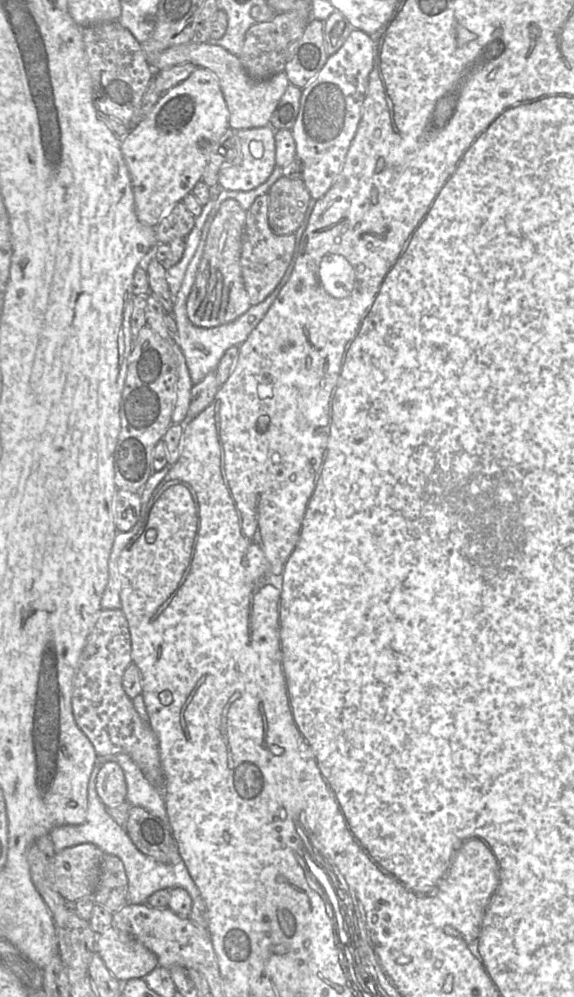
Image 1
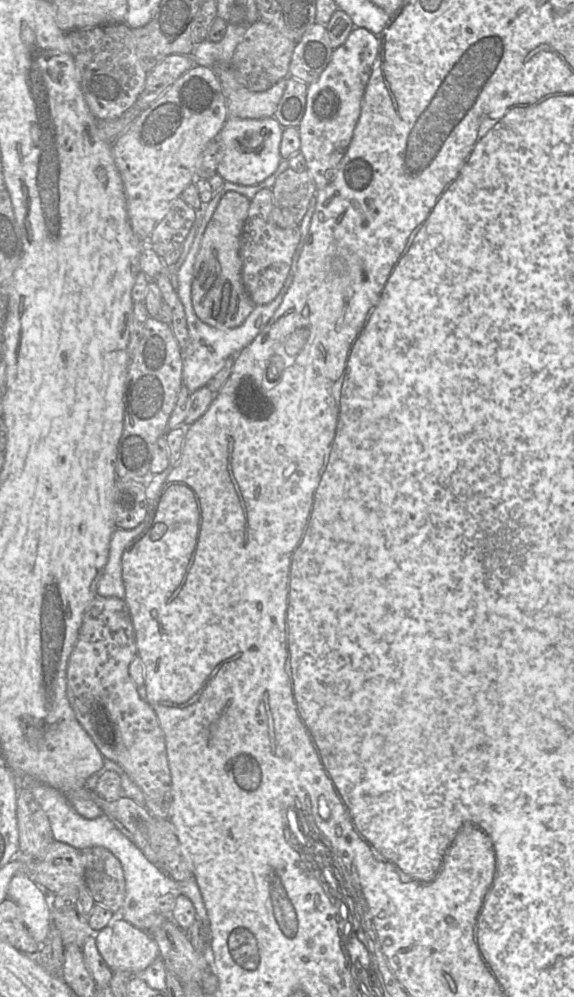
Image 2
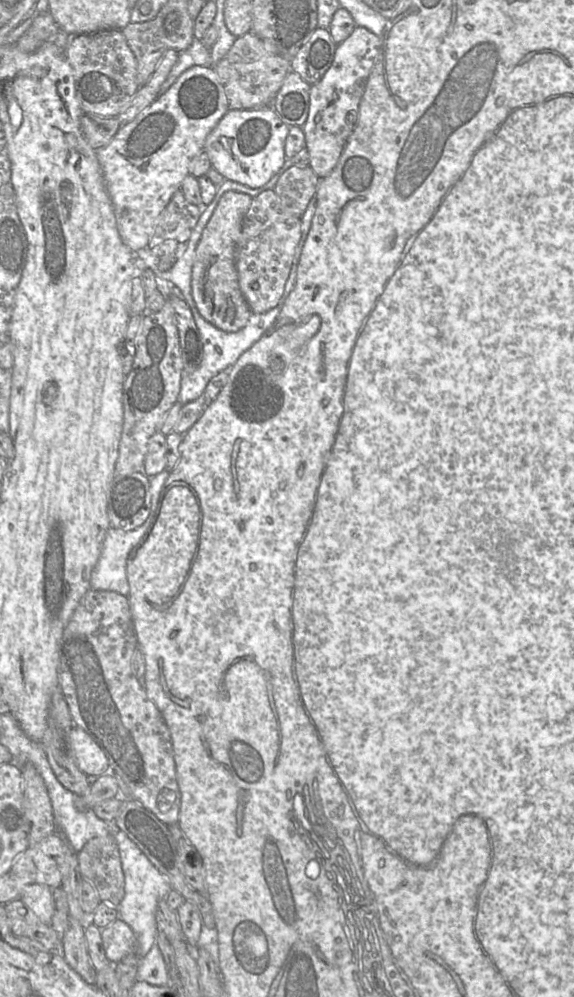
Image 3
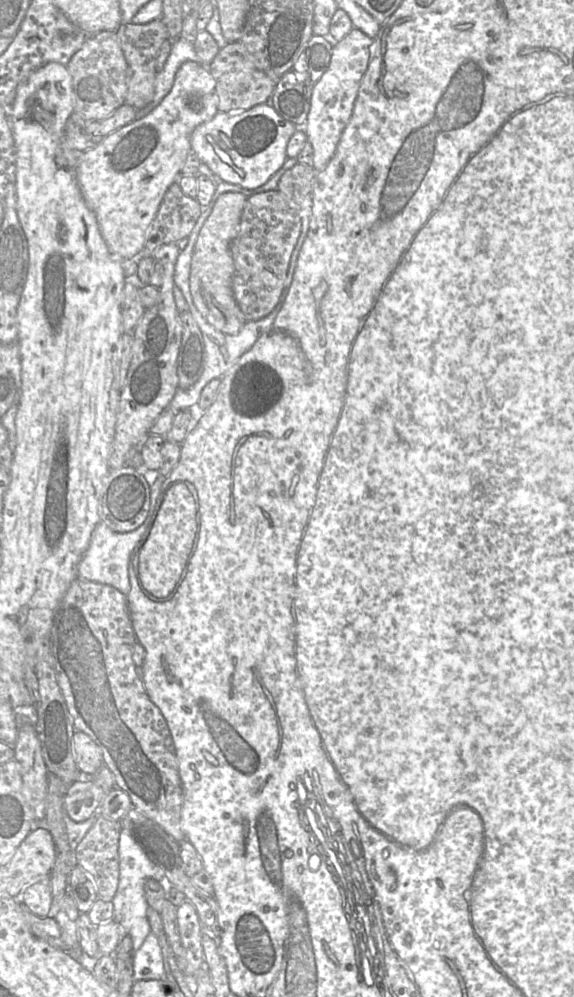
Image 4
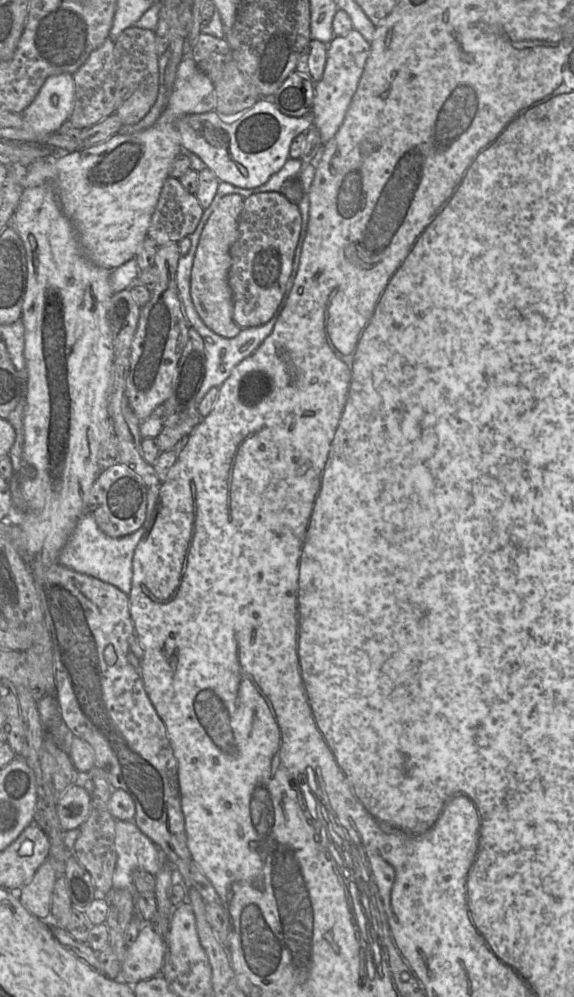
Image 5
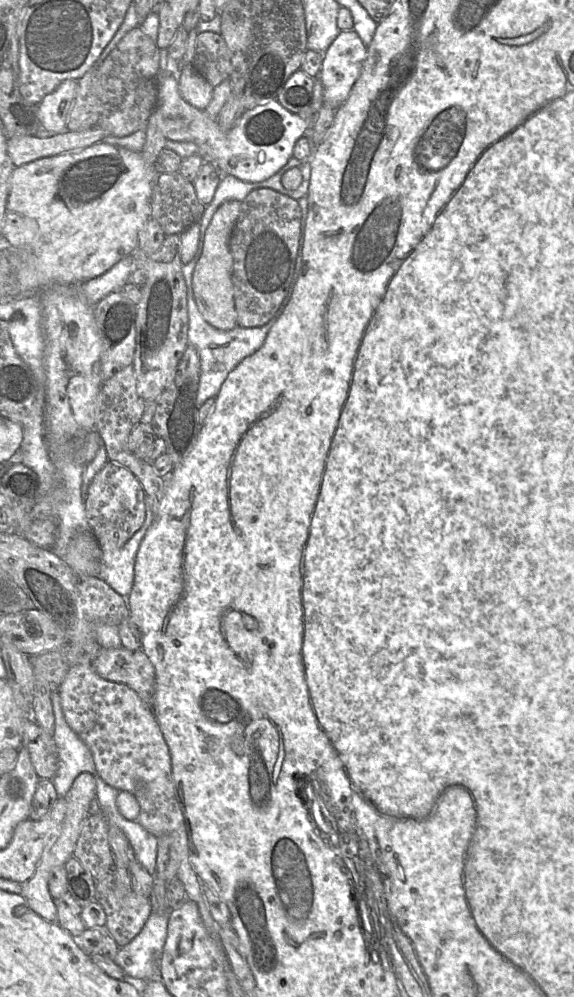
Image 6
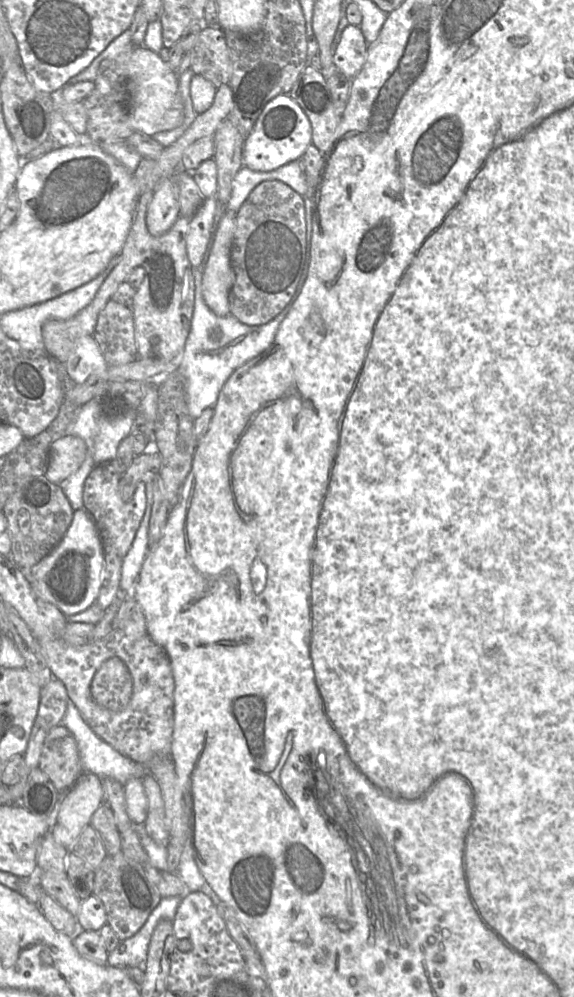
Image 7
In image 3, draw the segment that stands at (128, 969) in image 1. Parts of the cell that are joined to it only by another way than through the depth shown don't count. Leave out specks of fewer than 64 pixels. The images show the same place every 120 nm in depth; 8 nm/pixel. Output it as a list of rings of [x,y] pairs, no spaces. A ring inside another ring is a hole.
[[[119,918],[101,929],[101,938],[105,955],[113,965],[136,953],[136,936],[130,926]]]

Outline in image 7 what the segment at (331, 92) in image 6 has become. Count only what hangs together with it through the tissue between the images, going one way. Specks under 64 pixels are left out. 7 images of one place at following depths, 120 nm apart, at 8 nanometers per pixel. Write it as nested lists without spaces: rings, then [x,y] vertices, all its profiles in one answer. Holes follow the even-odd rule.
[[[348,24],[333,52],[333,64],[338,72],[353,79],[367,59],[367,43],[359,26]]]

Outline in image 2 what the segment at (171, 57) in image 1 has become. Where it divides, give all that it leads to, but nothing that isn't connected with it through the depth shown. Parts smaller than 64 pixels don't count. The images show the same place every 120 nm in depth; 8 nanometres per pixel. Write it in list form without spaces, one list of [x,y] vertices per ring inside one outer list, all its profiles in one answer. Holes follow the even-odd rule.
[[[231,64],[213,70],[226,99],[228,117],[264,119],[274,116],[286,87],[286,79],[278,81],[266,91],[252,92],[236,80]]]

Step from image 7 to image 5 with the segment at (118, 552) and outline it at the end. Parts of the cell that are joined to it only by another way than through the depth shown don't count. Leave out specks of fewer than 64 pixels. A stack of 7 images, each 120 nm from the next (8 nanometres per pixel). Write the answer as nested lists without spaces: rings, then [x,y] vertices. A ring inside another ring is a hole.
[[[114,464],[103,469],[94,482],[88,497],[87,511],[107,536],[120,538],[130,535],[147,520],[147,487],[141,477],[128,466]]]

